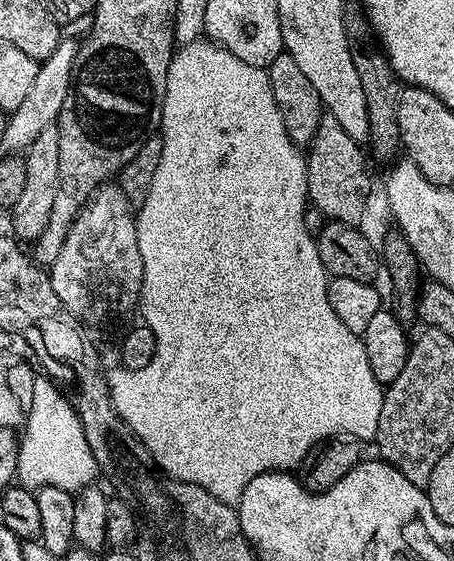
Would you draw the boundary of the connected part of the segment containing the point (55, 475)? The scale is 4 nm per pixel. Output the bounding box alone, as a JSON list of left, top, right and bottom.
[16,375,99,491]

